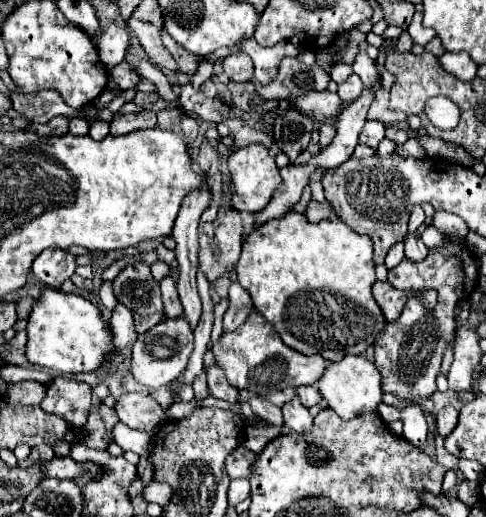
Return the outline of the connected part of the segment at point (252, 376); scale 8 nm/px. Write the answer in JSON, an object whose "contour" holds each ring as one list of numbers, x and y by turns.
{"contour":[[251,310,249,318,237,330,223,332,211,350,215,364,225,372,225,378,233,388,247,390,261,398,287,386,311,386,325,372,325,360,321,356,305,356,285,346,275,328,257,310]]}

